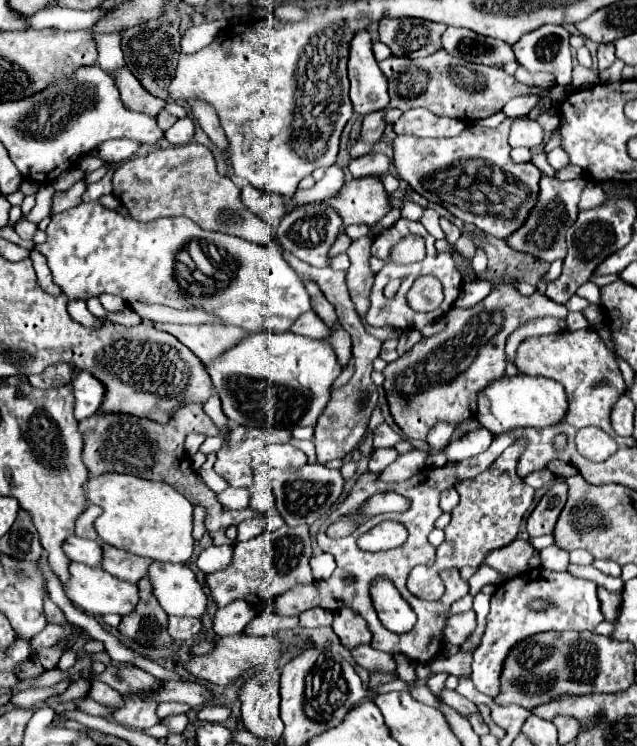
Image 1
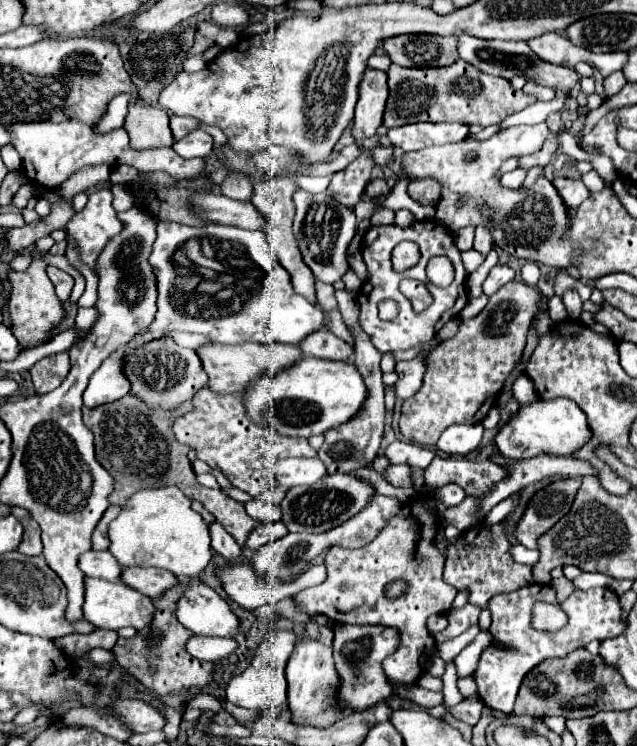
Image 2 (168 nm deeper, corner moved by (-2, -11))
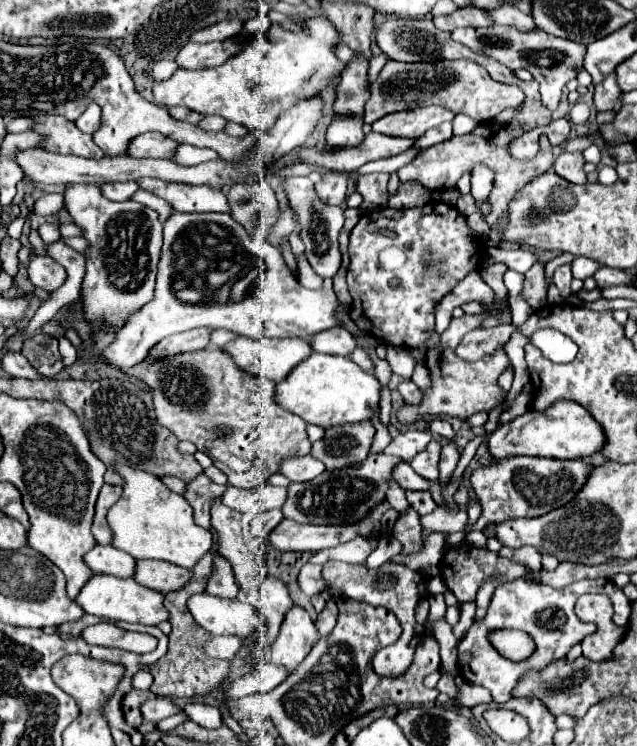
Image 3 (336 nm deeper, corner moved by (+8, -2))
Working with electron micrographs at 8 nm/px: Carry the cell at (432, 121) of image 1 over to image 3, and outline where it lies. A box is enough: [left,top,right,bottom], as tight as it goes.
[372,106,454,138]

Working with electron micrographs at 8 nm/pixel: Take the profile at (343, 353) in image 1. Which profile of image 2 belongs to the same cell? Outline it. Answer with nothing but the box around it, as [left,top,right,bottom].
[316,281,338,309]

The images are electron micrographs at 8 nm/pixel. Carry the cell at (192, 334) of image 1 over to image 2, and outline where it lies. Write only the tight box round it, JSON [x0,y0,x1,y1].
[198,343,302,393]

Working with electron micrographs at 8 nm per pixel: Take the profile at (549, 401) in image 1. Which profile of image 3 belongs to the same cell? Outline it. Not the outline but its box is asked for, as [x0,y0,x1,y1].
[488,400,604,460]

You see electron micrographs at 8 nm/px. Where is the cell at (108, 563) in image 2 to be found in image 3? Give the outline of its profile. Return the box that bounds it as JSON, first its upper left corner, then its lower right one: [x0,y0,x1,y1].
[84,546,136,578]

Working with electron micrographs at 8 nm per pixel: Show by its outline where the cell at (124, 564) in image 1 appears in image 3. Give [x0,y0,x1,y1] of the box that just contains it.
[134,560,190,592]

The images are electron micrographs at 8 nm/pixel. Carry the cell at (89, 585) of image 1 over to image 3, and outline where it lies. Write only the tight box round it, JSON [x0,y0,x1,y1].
[76,574,168,626]

